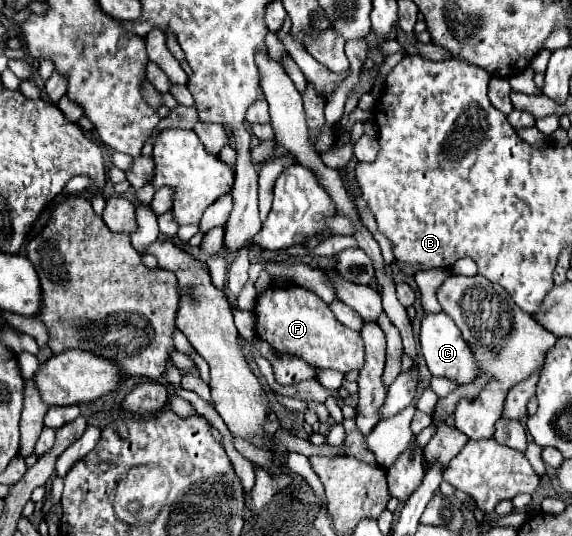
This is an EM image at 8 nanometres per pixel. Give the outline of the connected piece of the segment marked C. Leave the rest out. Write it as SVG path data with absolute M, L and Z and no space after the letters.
M440 312L440 314L426 314L422 320L422 332L420 332L420 344L422 344L422 354L426 358L428 370L434 376L444 376L456 384L468 384L476 378L478 374L478 362L468 346L468 342L462 338L458 326L454 324L454 320Z

